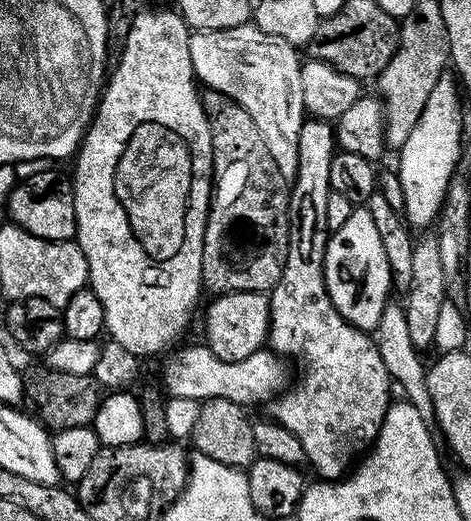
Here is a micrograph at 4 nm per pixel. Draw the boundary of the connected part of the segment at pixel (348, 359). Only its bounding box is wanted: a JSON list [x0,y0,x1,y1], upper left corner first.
[268,117,392,479]

